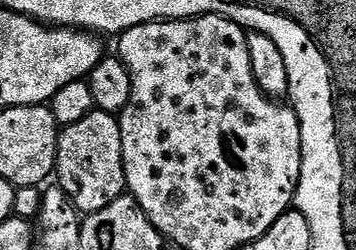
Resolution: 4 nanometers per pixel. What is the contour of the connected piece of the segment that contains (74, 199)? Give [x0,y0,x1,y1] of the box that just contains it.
[54,109,126,216]

